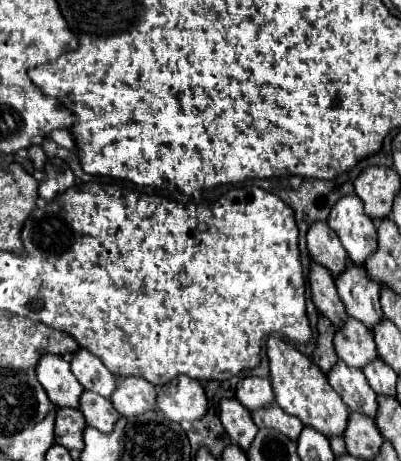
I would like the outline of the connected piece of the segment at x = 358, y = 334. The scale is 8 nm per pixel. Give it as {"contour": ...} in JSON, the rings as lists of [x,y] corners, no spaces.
{"contour":[[[349,317],[349,321],[341,329],[337,329],[333,341],[339,359],[349,367],[363,369],[367,367],[367,363],[373,363],[379,357],[371,331],[357,319]]]}

